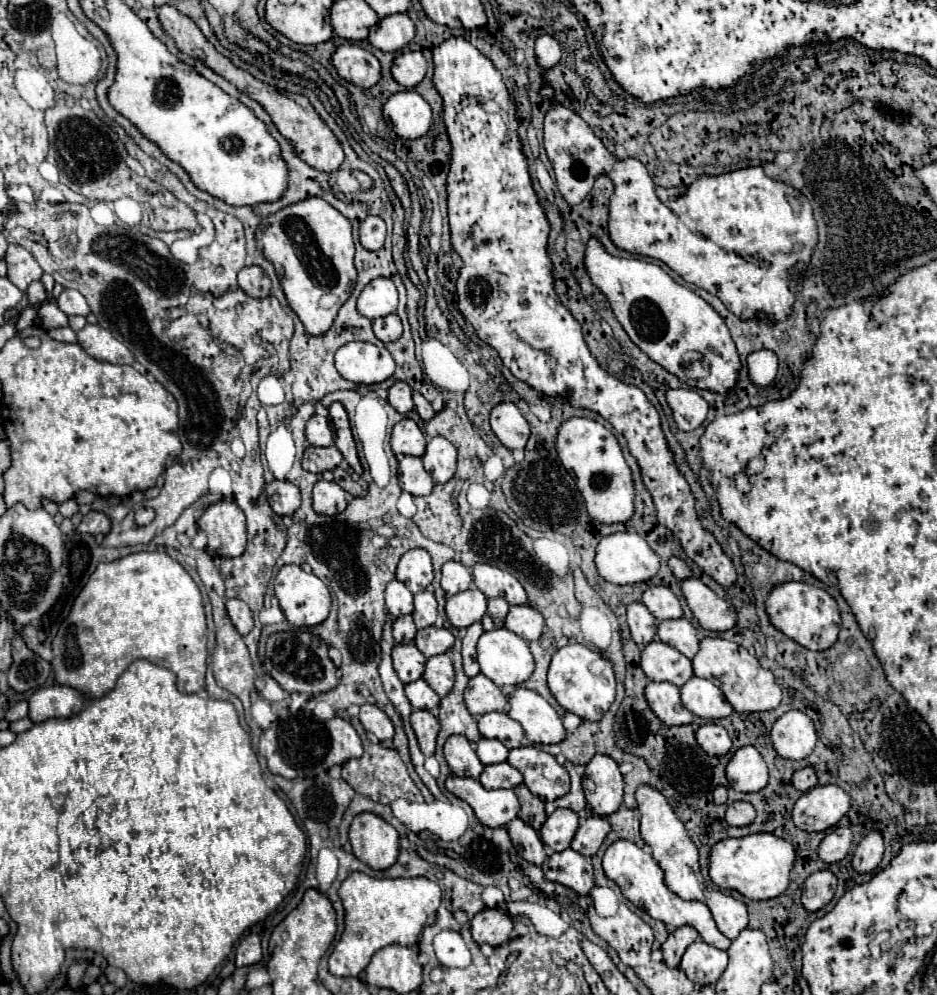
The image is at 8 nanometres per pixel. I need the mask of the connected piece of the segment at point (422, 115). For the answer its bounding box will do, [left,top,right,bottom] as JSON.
[383,91,433,139]

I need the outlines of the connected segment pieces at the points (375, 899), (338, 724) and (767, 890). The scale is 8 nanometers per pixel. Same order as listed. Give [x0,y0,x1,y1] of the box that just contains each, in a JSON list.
[[329,871,441,977],[259,715,363,779],[709,833,795,901]]

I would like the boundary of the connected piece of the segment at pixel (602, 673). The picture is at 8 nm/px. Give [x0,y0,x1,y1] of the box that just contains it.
[547,643,615,721]

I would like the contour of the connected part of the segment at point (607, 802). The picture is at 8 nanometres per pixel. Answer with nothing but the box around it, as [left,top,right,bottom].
[583,755,623,817]

